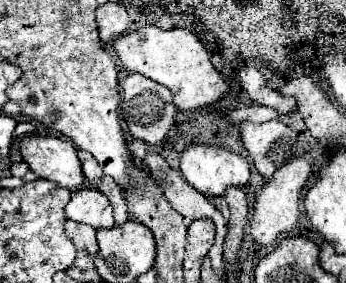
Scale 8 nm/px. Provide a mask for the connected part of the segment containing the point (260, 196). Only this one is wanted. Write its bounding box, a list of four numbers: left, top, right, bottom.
[250,158,312,248]

